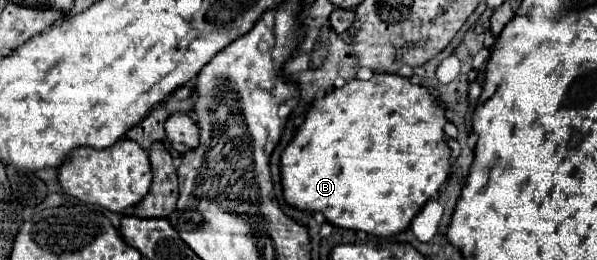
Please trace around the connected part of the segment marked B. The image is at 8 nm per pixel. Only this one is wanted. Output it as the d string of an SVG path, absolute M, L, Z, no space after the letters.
M375 73L373 79L369 79L369 81L359 81L359 79L347 81L341 89L333 89L323 99L313 101L307 115L305 115L303 125L297 131L297 135L293 137L293 141L281 153L279 167L281 167L281 185L283 185L285 203L295 207L295 209L301 209L301 211L313 211L313 213L321 211L331 225L351 229L351 231L365 231L365 233L371 233L371 235L377 235L377 237L389 237L389 235L397 235L397 233L405 231L409 227L411 219L423 209L423 205L431 197L437 195L437 191L445 183L447 171L451 167L451 163L449 163L451 149L447 147L445 131L443 131L443 127L447 123L445 109L435 105L433 101L435 101L435 97L425 87L413 85L407 77L399 77L399 75L391 75L391 73L383 73L383 75Z

